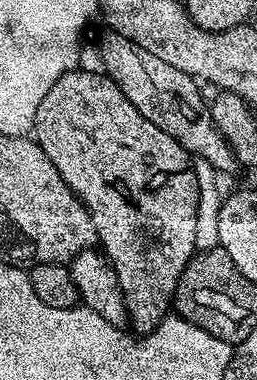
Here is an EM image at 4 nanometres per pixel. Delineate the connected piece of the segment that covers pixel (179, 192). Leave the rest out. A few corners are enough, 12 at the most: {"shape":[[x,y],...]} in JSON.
{"shape":[[70,70],[34,140],[153,333],[197,252],[178,139]]}

